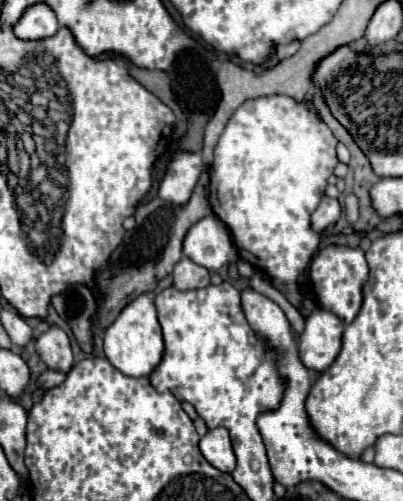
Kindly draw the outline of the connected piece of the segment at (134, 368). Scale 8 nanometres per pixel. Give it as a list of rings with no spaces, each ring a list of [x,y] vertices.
[[[139,295],[105,331],[105,357],[129,377],[147,377],[163,359],[163,337],[151,295]]]

